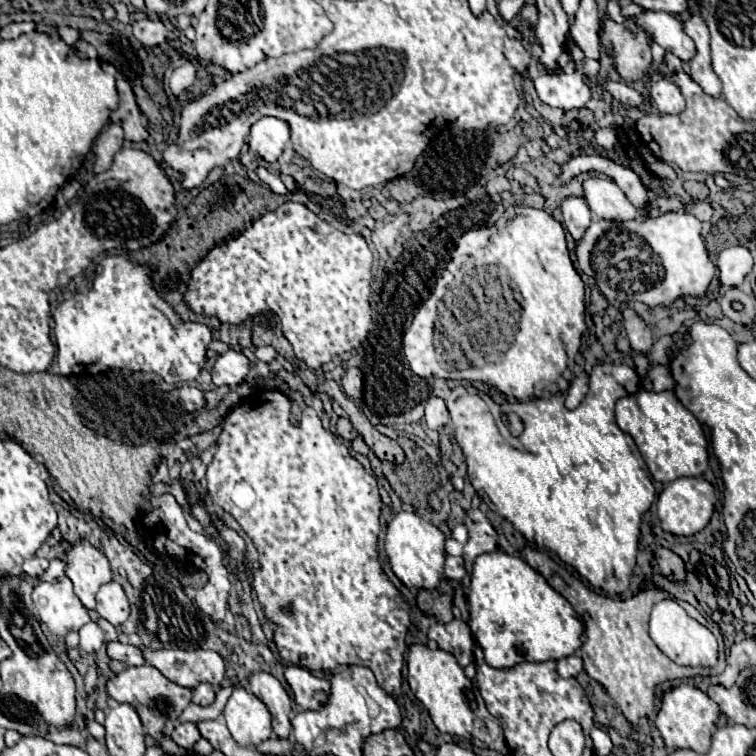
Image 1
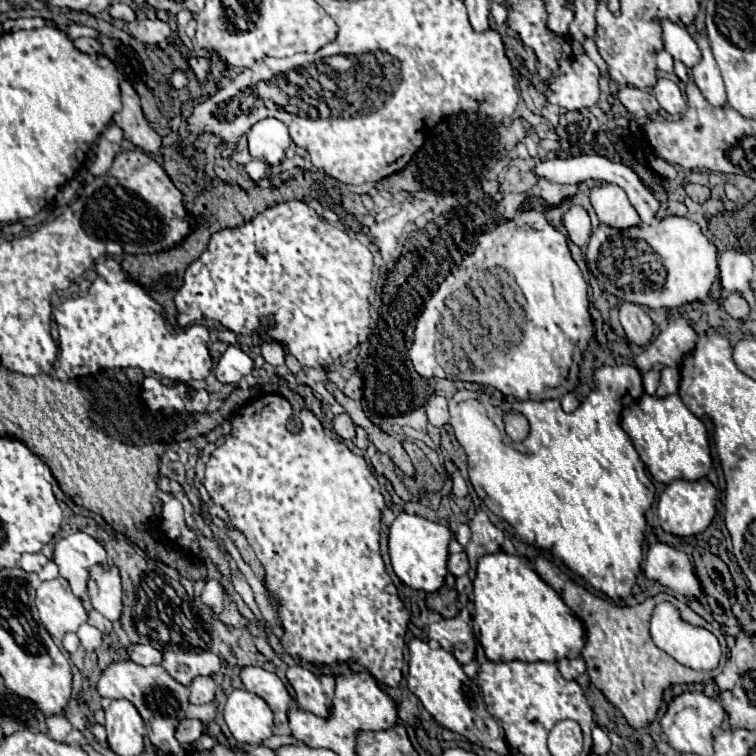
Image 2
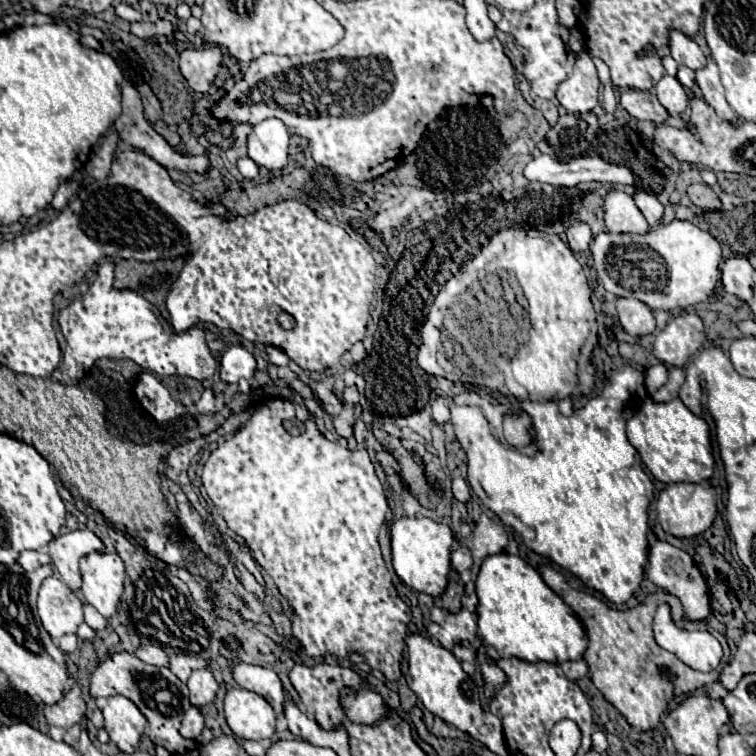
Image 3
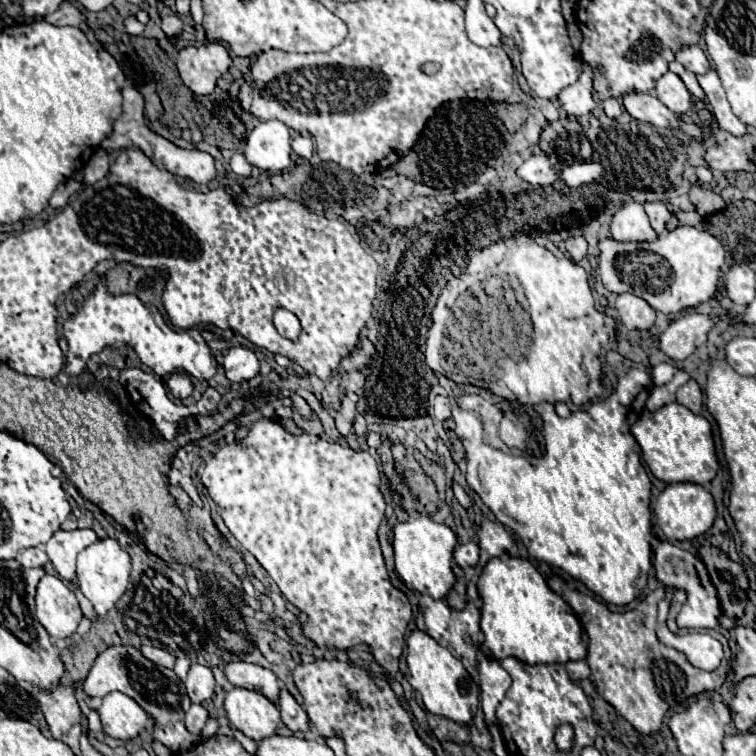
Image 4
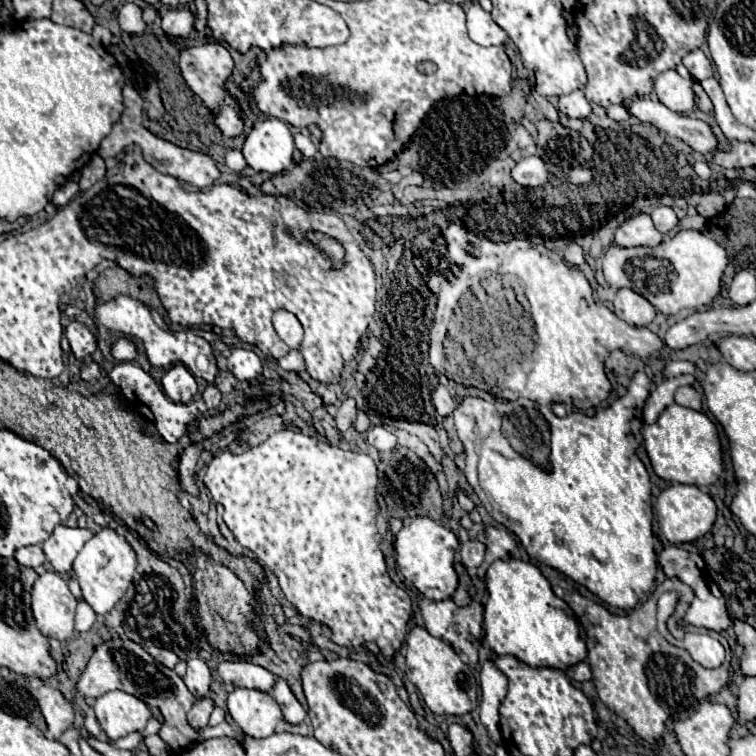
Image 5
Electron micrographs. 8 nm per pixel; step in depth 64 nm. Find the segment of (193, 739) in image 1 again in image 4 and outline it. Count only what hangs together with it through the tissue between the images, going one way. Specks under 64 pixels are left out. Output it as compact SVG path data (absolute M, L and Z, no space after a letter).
M192 704L192 708L186 712L186 728L192 734L200 734L206 720L208 720L208 710L202 704Z

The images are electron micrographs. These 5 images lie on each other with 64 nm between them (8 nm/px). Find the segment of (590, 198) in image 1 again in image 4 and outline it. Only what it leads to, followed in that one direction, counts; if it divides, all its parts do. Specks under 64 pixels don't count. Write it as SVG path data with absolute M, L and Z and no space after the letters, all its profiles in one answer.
M638 202L624 204L612 218L610 232L614 240L620 242L644 242L644 240L656 240L656 232L650 226L650 220Z

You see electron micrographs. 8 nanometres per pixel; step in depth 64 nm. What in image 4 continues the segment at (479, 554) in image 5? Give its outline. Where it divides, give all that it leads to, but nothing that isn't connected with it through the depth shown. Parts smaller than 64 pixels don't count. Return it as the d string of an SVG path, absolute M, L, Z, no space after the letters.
M468 542L456 548L454 558L458 562L460 568L468 568L468 566L476 566L478 558L480 558L480 546L476 542Z

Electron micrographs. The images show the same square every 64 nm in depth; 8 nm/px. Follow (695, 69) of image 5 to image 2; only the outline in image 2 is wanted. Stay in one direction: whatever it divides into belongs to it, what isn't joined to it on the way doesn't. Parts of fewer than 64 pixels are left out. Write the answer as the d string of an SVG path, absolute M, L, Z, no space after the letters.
M662 20L662 30L664 30L662 36L664 48L670 52L674 60L682 60L688 68L700 62L700 48L684 26L674 24L670 20Z

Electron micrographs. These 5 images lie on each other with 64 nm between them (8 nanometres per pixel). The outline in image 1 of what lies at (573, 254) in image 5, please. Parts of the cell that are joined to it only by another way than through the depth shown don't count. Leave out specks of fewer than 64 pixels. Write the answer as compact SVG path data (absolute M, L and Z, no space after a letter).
M566 198L562 204L562 216L564 216L564 226L572 234L572 238L578 242L584 232L588 230L590 224L590 208L584 198Z

